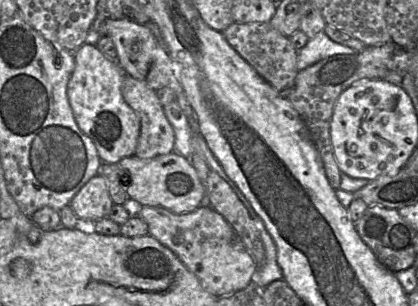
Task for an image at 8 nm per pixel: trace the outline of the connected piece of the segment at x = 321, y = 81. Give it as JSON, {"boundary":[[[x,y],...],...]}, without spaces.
{"boundary":[[[390,41],[384,44],[366,46],[363,50],[351,55],[337,54],[320,60],[305,69],[299,70],[294,86],[285,95],[307,126],[312,141],[322,159],[326,177],[334,190],[340,188],[341,176],[330,139],[330,123],[334,105],[340,94],[355,82],[361,79],[384,79],[389,72],[388,62],[397,48]]]}

